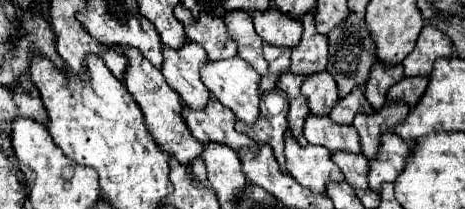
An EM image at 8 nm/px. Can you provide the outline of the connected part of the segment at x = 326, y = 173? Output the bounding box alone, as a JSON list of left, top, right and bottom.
[285,131,343,193]

